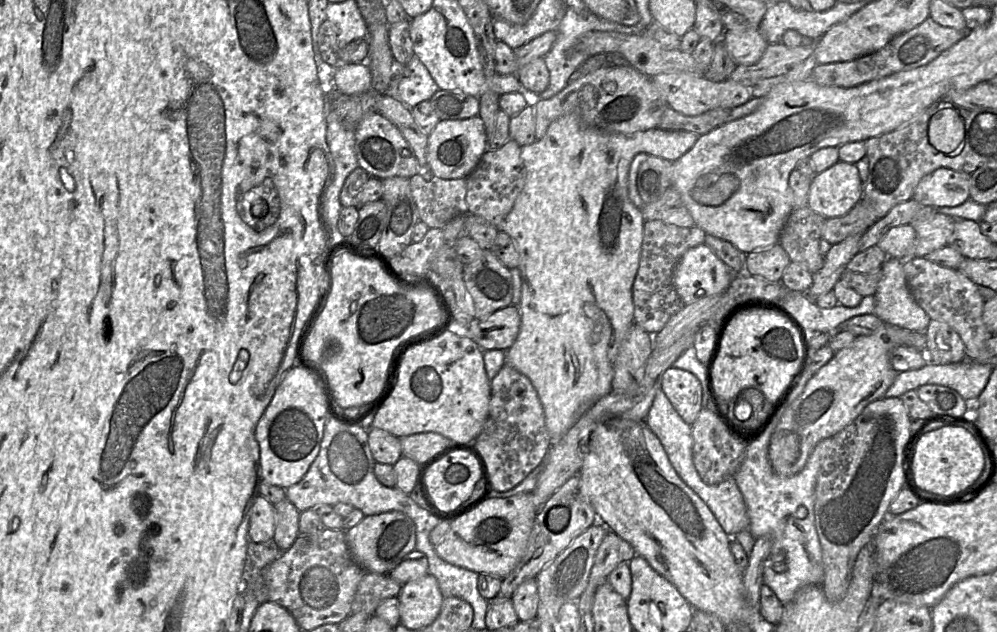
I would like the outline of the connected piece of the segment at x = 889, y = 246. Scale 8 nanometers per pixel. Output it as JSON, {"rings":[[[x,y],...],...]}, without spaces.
{"rings":[[[911,224],[891,228],[876,244],[888,257],[905,260],[913,257],[917,243],[917,233]]]}

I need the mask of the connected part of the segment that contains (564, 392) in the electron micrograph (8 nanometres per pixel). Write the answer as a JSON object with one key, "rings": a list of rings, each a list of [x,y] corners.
{"rings":[[[575,114],[563,115],[555,119],[547,128],[545,135],[532,144],[521,147],[521,160],[525,168],[525,183],[517,196],[511,211],[501,223],[494,225],[498,231],[507,233],[515,242],[519,252],[519,270],[522,280],[522,295],[519,304],[521,326],[514,344],[506,351],[506,364],[530,379],[541,400],[547,430],[553,441],[560,439],[599,399],[612,391],[614,361],[618,350],[635,324],[633,283],[639,268],[643,241],[644,218],[641,210],[635,207],[628,197],[628,172],[633,157],[646,153],[670,162],[677,161],[689,151],[700,135],[686,131],[663,130],[658,127],[632,134],[602,133],[585,127]]]}

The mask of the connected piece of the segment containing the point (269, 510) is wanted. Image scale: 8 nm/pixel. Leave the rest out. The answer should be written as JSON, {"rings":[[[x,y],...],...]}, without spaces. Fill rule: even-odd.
{"rings":[[[260,494],[252,505],[248,531],[249,541],[267,542],[273,539],[275,528],[275,506]]]}

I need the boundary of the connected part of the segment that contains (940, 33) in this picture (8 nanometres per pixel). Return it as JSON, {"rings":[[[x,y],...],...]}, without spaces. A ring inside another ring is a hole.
{"rings":[[[927,18],[912,30],[893,38],[882,49],[848,62],[818,64],[809,80],[821,86],[851,88],[891,74],[924,66],[960,41],[966,32],[944,27]]]}

